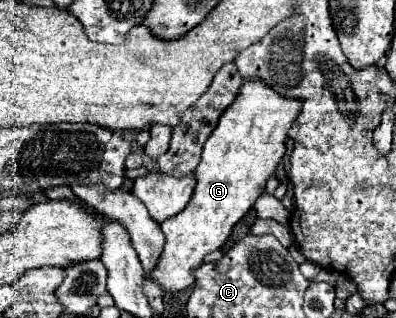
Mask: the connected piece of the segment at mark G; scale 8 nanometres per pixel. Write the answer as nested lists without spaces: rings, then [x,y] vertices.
[[[262,80],[246,82],[240,88],[238,98],[220,116],[218,126],[214,128],[214,132],[210,134],[210,138],[204,144],[202,162],[194,170],[194,176],[196,176],[194,196],[190,198],[188,206],[182,212],[178,212],[176,216],[172,216],[170,220],[164,220],[160,224],[160,230],[164,232],[166,242],[164,242],[164,250],[158,258],[158,264],[150,272],[150,276],[166,292],[180,292],[180,290],[186,290],[188,286],[192,286],[194,284],[194,270],[204,262],[204,256],[222,248],[224,242],[228,240],[234,224],[254,206],[256,198],[264,192],[268,176],[274,174],[276,166],[280,164],[280,160],[286,152],[284,142],[288,140],[288,130],[290,130],[292,122],[296,120],[298,112],[300,112],[300,100],[290,100],[290,98],[278,96]]]

